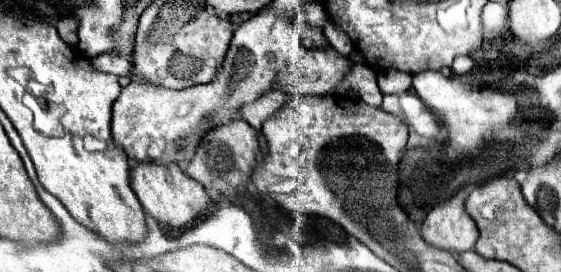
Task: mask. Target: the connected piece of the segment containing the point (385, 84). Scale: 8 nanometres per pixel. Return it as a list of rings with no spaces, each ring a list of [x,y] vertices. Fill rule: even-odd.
[[[381,70],[377,74],[377,86],[383,94],[401,94],[411,90],[411,74],[401,70]]]

